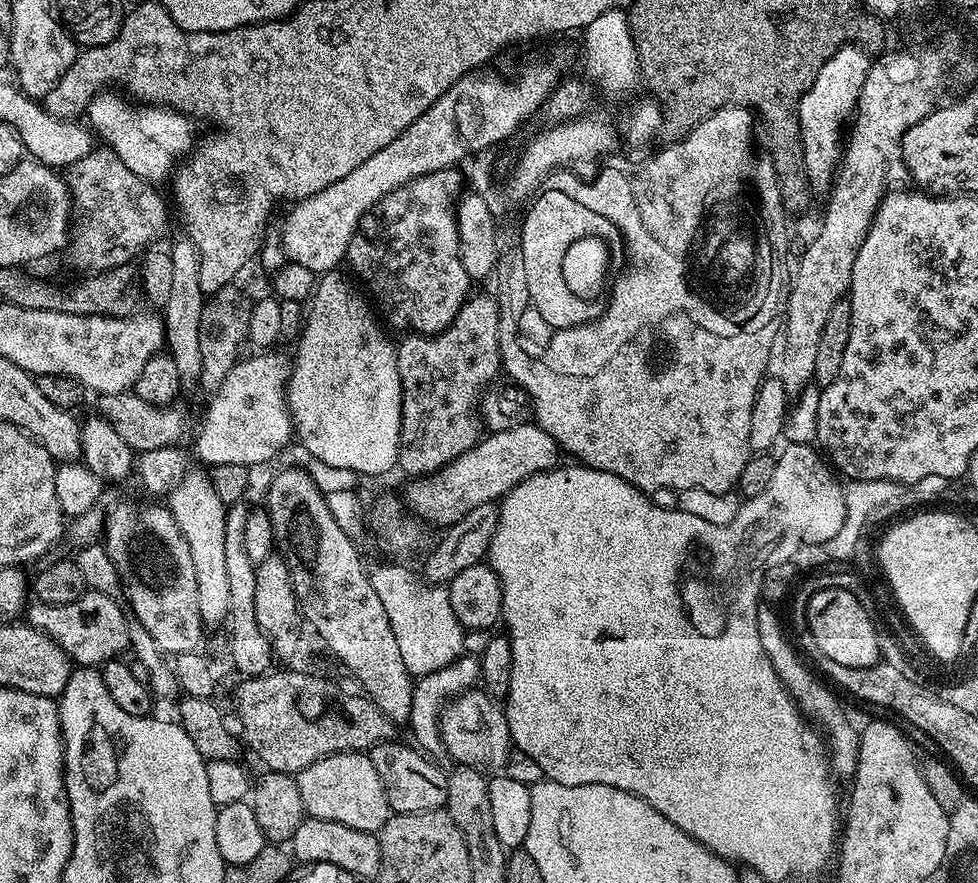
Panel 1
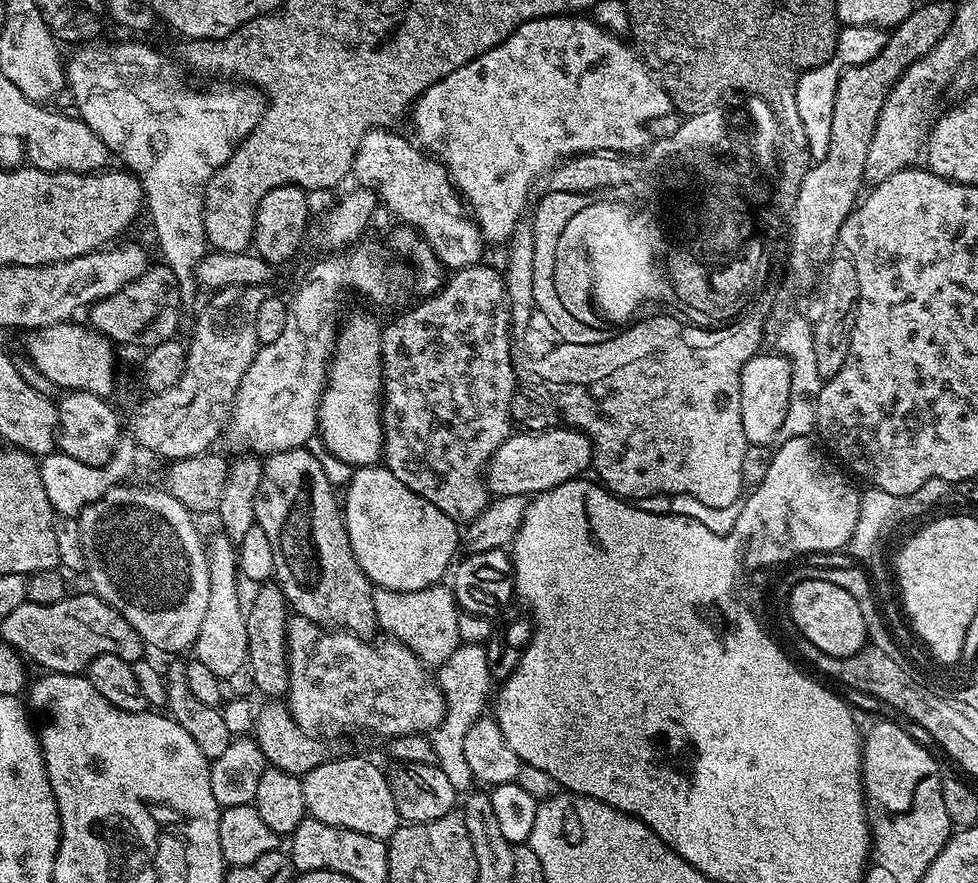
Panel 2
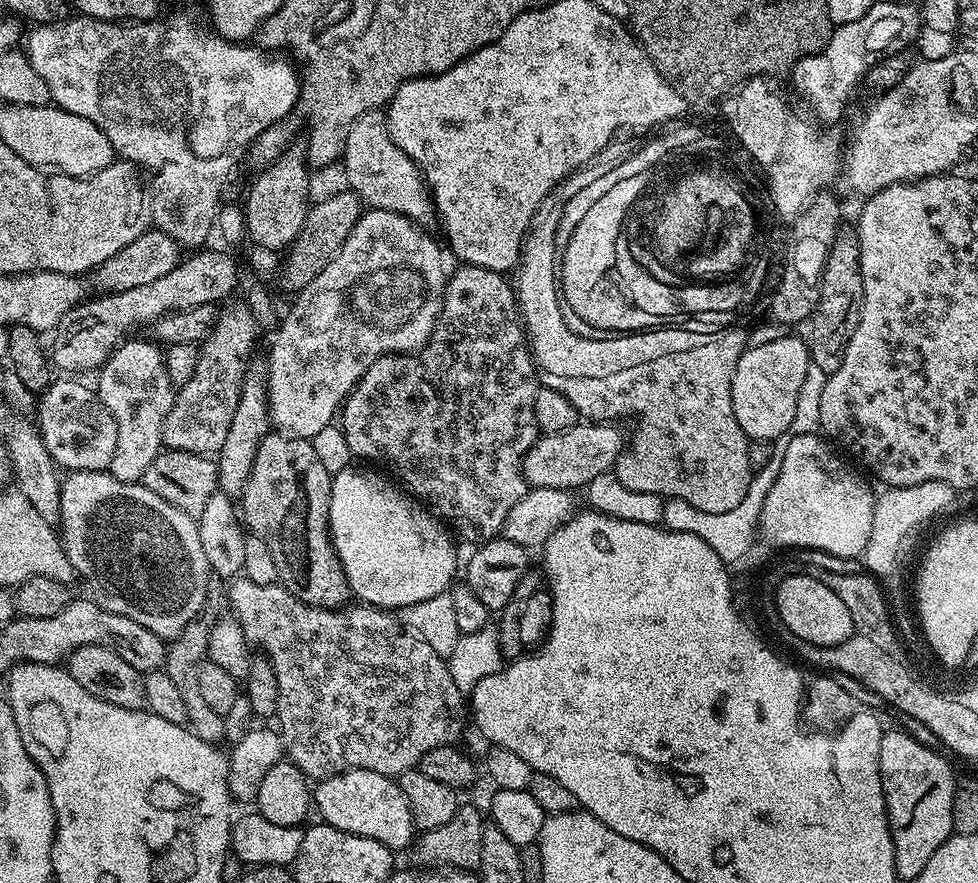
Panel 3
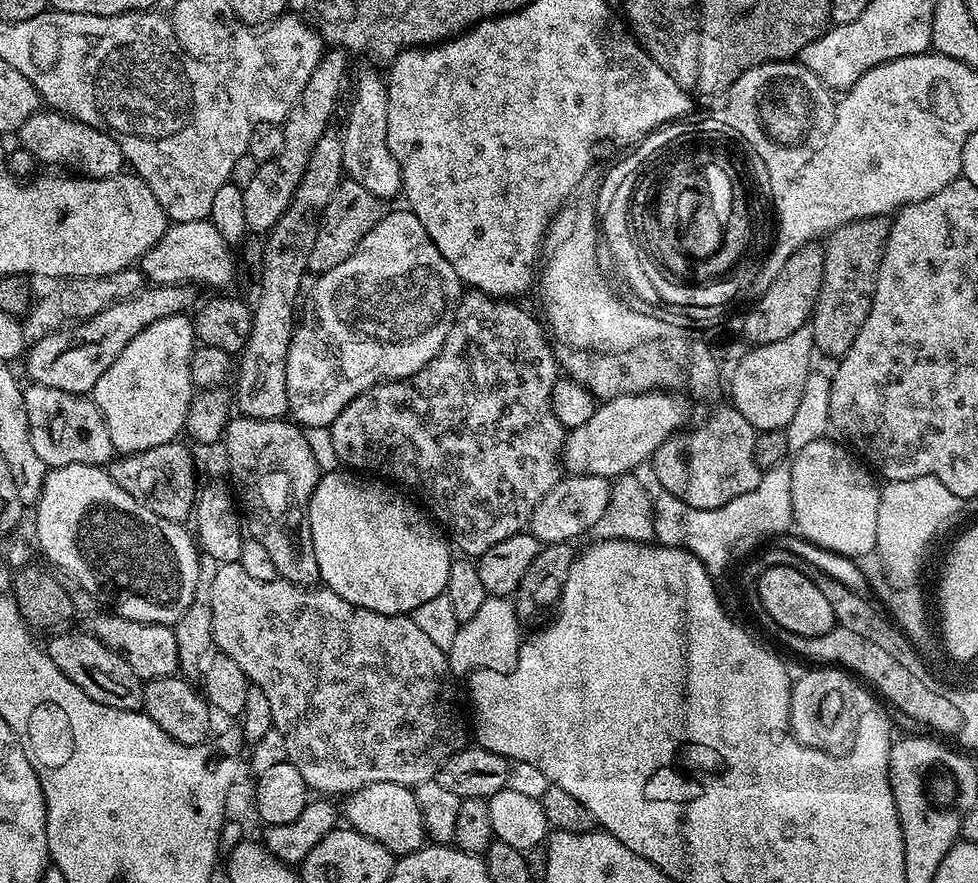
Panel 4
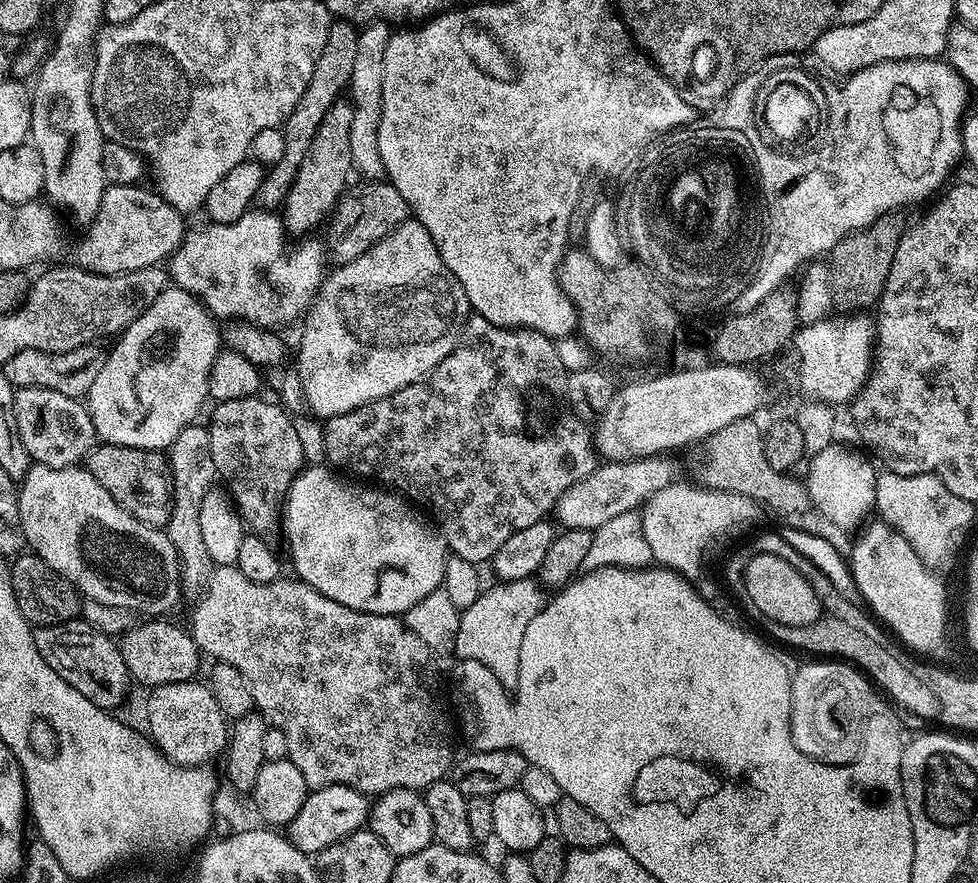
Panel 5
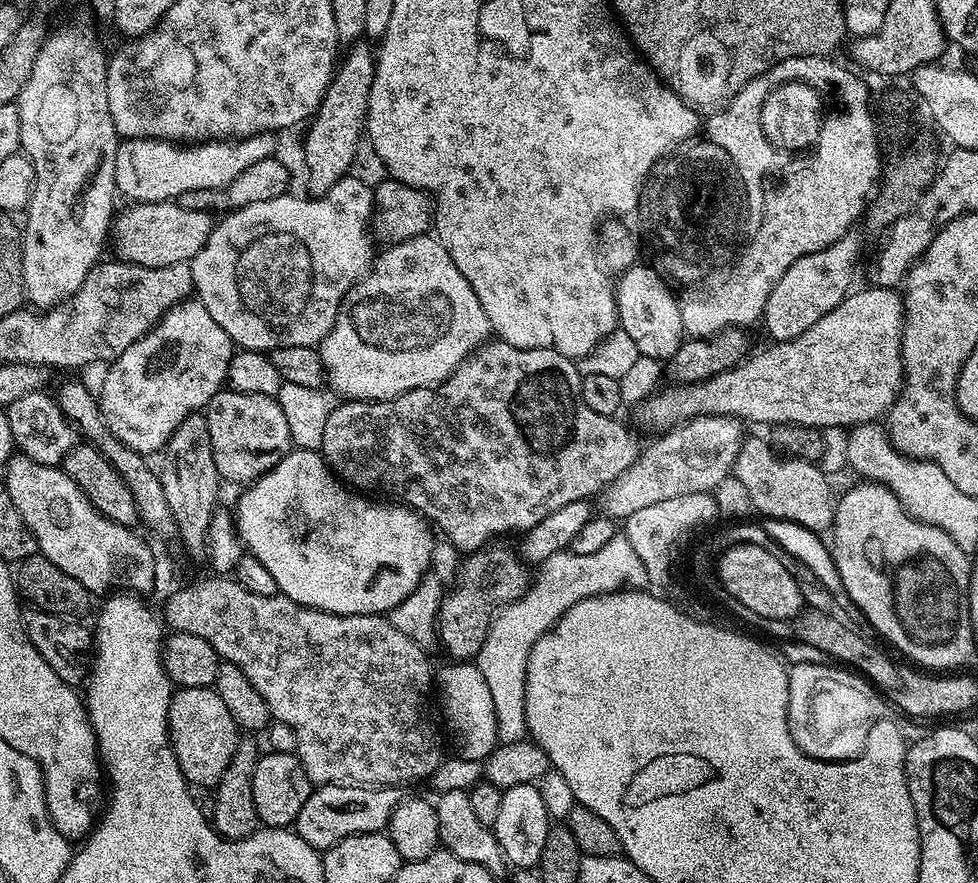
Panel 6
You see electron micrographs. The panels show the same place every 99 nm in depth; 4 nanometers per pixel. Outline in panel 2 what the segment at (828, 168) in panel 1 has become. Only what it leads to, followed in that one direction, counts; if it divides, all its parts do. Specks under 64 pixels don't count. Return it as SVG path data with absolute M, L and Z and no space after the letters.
M847 26L839 29L836 37L836 55L827 64L811 68L796 87L796 105L798 106L798 118L802 118L802 130L806 130L808 149L813 161L820 161L826 157L826 148L830 141L830 120L834 111L835 88L840 74L846 66L866 63L874 58L887 44L889 33L875 26L862 28L850 28Z

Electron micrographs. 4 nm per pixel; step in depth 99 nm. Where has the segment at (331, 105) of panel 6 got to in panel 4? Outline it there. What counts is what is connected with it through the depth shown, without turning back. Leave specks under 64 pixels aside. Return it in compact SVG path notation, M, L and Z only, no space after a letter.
M329 130L322 134L322 138L318 138L318 146L314 146L314 154L310 154L310 162L306 166L306 174L302 174L302 182L298 182L298 190L294 190L294 198L290 198L290 206L286 206L286 214L282 214L282 218L266 233L268 240L264 244L264 253L260 256L260 293L256 296L256 304L252 308L252 326L250 328L250 338L246 342L244 351L239 353L238 367L234 372L234 385L236 384L236 392L234 388L234 408L239 415L249 416L251 420L278 420L288 412L288 395L286 394L286 354L288 347L292 341L292 333L294 331L294 316L292 320L292 300L296 300L300 296L300 283L303 282L304 276L308 272L308 262L310 260L310 250L314 245L314 238L317 237L319 219L322 218L322 212L329 205L330 198L334 192L338 190L338 186L345 179L345 170L343 166L343 142L341 137L335 131Z

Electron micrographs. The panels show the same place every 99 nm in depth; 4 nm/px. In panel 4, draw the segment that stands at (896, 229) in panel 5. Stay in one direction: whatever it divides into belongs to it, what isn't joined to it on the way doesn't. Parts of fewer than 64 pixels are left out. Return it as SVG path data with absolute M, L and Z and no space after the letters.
M887 215L871 216L838 226L824 240L822 286L810 321L812 343L819 355L821 352L824 356L843 358L850 346L854 346L854 338L858 338L858 330L862 330L862 322L866 322L870 314L876 275L884 253L884 243L888 241L889 227Z

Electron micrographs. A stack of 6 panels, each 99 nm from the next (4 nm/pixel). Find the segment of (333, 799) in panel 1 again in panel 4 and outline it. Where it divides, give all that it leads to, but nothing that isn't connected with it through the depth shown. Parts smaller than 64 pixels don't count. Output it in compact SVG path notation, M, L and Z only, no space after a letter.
M374 782L347 793L348 800L342 804L342 816L346 819L347 827L355 832L366 834L366 838L374 838L386 850L390 850L393 857L399 858L410 854L414 850L423 848L426 843L422 810L418 810L416 793L411 788L402 786L398 782Z

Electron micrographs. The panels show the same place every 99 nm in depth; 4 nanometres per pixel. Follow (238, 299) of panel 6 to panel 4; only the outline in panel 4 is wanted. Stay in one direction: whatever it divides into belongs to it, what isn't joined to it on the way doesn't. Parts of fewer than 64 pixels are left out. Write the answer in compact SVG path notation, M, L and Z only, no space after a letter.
M209 219L198 222L169 223L162 238L158 238L158 242L154 242L154 246L150 246L150 250L146 250L146 254L140 257L138 267L144 273L145 281L152 286L158 284L201 286L200 284L205 284L208 288L216 288L212 290L224 290L227 289L224 287L236 276L236 260L232 257L232 252L233 249L222 238L222 234L218 234L218 230Z

